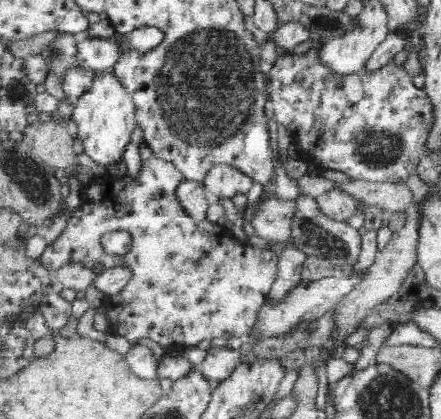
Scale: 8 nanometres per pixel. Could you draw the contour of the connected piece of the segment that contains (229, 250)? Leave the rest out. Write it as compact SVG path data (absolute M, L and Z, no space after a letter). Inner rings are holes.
M152 156L150 159L143 161L143 167L139 174L139 182L134 182L128 177L125 180L116 179L116 181L112 181L111 190L108 189L107 185L98 184L96 187L92 187L92 189L83 189L82 203L72 217L68 219L67 228L52 245L46 247L46 250L39 258L42 265L52 274L55 269L70 262L82 263L90 269L93 269L94 265L97 263L102 264L105 269L118 265L129 265L130 267L133 267L133 269L135 269L134 277L132 277L132 281L130 281L128 288L124 289L124 292L121 292L116 298L106 293L101 303L101 306L107 310L108 316L110 316L110 323L113 327L113 331L126 337L132 345L137 343L137 340L140 338L150 338L163 348L174 345L175 343L179 343L180 345L189 348L190 346L196 346L200 341L204 341L204 339L206 339L206 341L212 339L234 339L234 337L239 337L243 340L248 339L257 327L260 311L262 311L262 307L267 300L272 284L278 275L280 257L276 251L272 251L272 249L268 249L268 247L252 247L250 244L237 243L237 241L232 238L232 234L226 231L225 223L222 222L214 224L207 221L206 218L202 220L194 218L194 221L198 221L198 223L192 225L188 219L193 218L190 217L182 207L178 206L178 202L176 202L176 198L174 198L174 191L176 191L176 187L178 187L182 180L182 174L176 169L176 166L173 163ZM109 232L122 232L128 234L132 245L128 250L128 253L124 253L124 255L112 255L106 254L100 250L100 236Z

